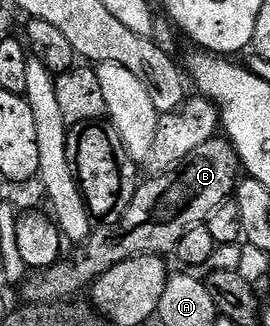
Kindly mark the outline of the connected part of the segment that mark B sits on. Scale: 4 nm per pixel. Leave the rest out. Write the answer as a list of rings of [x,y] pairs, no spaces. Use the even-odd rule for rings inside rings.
[[[213,138],[202,142],[186,158],[177,164],[175,168],[163,173],[153,175],[152,180],[148,180],[137,187],[134,198],[126,210],[126,214],[120,220],[119,224],[101,224],[93,227],[91,234],[83,244],[75,249],[76,261],[73,262],[72,268],[67,268],[64,262],[57,262],[48,268],[37,271],[29,275],[22,284],[24,290],[23,303],[28,306],[43,306],[45,304],[59,304],[61,300],[71,300],[81,295],[80,291],[87,289],[96,283],[100,273],[108,272],[118,262],[126,262],[135,256],[158,256],[163,257],[164,252],[168,254],[175,253],[178,242],[192,228],[199,228],[207,225],[210,214],[222,206],[236,191],[238,177],[241,175],[242,165],[236,152],[232,149],[232,144],[227,138]]]

